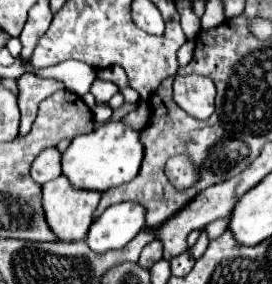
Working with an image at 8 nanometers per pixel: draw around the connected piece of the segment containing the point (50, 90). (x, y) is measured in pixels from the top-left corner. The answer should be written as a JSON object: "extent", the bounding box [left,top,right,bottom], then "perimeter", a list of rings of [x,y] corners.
{"extent":[17,75,65,135],"perimeter":[[[23,75],[19,77],[17,87],[19,87],[19,109],[21,109],[19,135],[27,135],[37,117],[39,103],[49,95],[53,95],[55,91],[65,89],[65,85],[55,79],[39,79],[35,75]]]}

